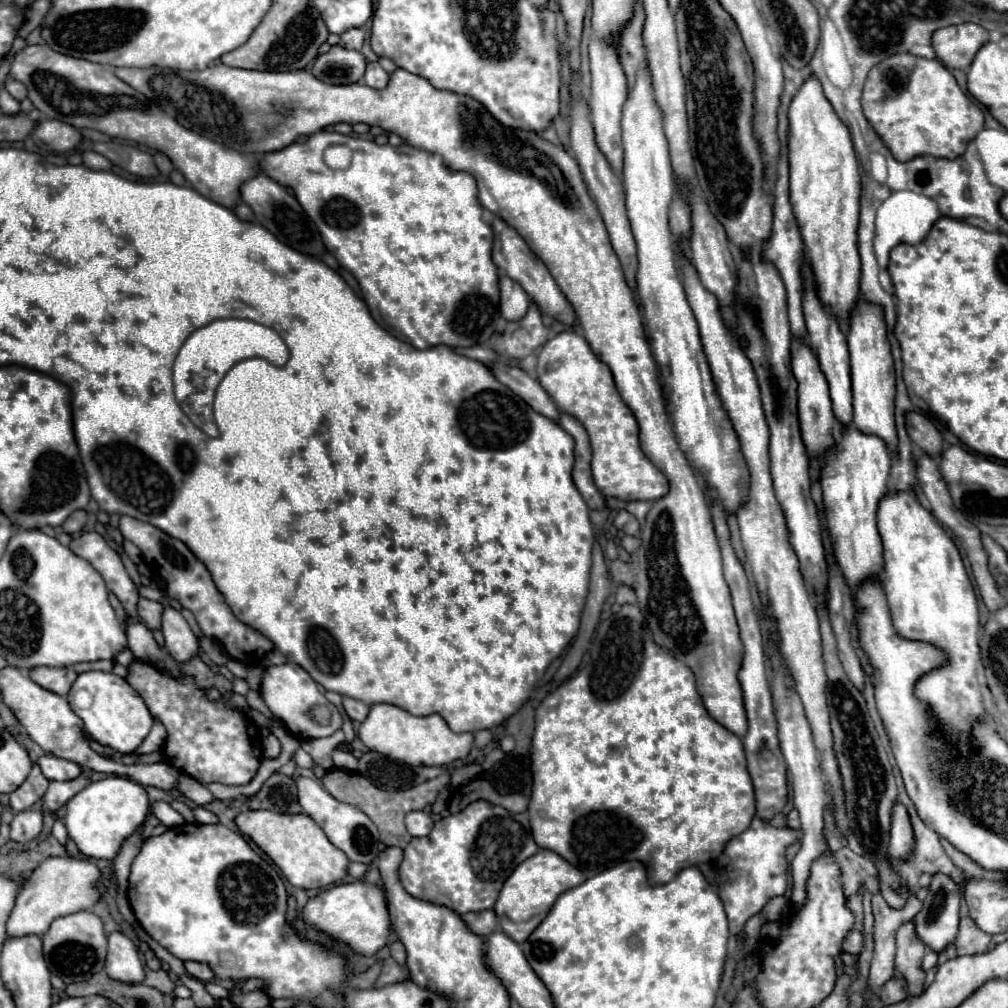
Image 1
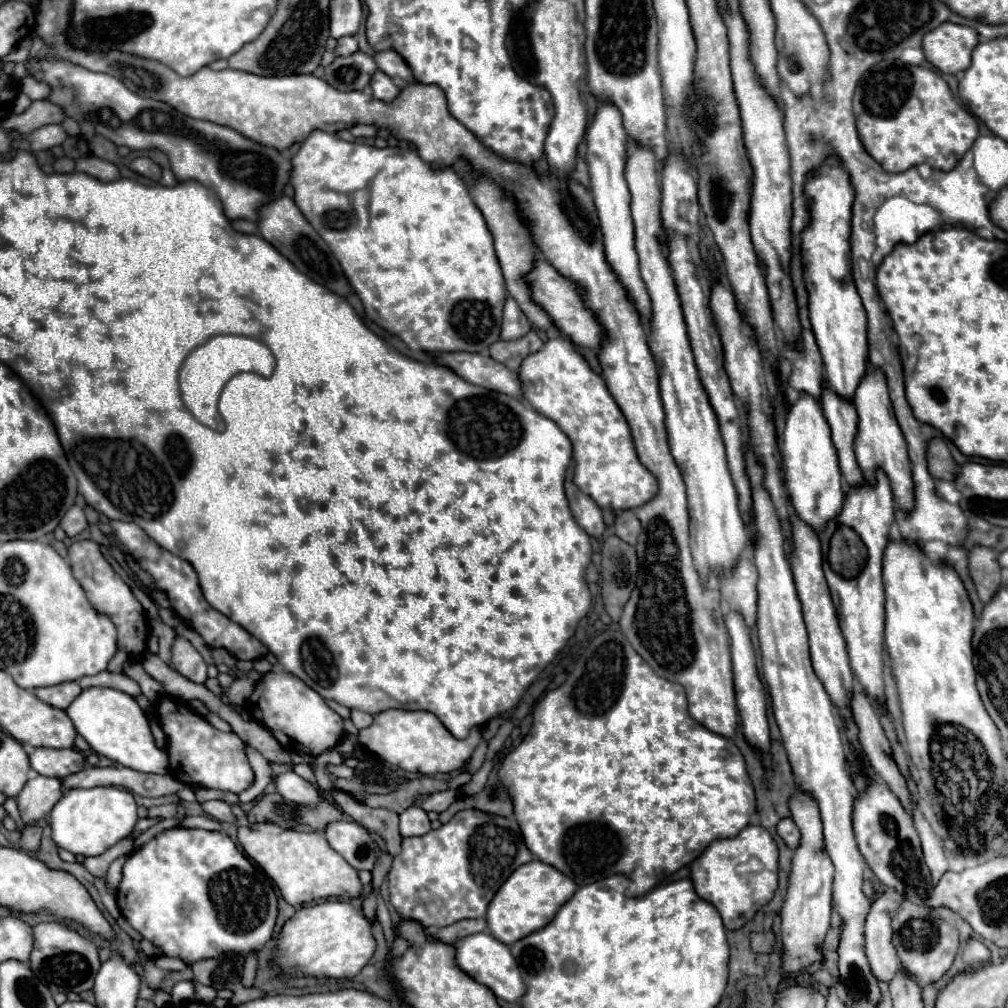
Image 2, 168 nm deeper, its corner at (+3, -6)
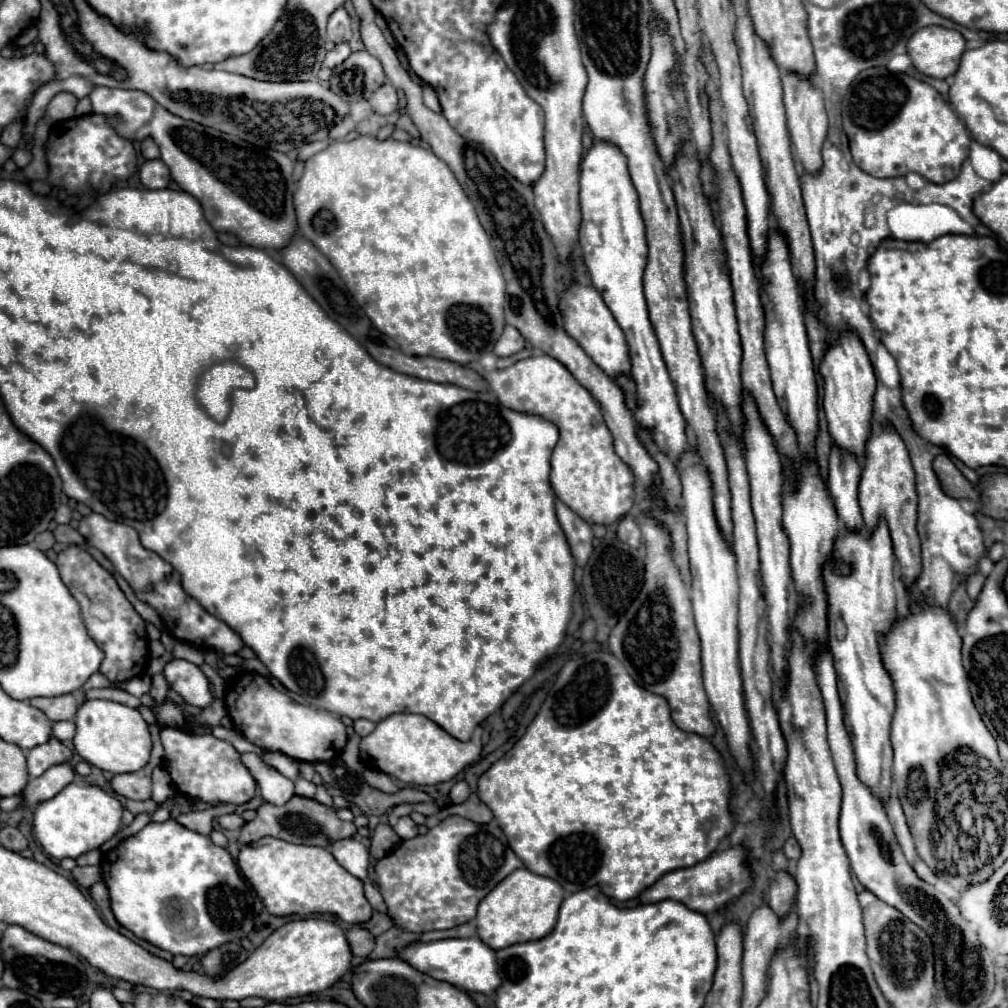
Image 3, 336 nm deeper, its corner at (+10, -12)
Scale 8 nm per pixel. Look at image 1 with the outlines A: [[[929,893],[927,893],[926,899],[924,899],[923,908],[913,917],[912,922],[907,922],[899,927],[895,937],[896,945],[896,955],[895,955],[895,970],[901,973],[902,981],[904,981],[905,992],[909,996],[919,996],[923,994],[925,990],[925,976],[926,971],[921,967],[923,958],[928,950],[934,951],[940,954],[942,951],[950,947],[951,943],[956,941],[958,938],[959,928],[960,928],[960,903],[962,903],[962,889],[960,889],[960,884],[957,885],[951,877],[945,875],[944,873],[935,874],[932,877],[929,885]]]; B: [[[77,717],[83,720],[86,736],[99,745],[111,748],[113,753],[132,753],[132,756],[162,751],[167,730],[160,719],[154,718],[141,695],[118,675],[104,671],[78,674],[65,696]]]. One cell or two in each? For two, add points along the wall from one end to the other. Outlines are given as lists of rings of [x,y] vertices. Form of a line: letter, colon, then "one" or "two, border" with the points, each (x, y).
A: two, border (912, 922), (916, 936), (928, 949)
B: two, border (154, 718), (146, 736), (136, 749), (136, 754)

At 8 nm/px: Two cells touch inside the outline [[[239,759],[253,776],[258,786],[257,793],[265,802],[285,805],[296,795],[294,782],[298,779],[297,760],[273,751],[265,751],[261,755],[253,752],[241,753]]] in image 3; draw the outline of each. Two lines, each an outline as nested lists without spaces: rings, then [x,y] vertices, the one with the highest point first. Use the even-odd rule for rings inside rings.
[[[268,751],[261,754],[260,757],[271,765],[275,767],[279,773],[282,773],[287,779],[291,779],[291,781],[296,782],[298,779],[298,763],[297,760],[291,759],[291,757],[287,757],[283,755],[283,753]]]
[[[241,753],[239,759],[253,776],[253,780],[258,786],[257,793],[262,796],[265,802],[278,806],[285,805],[293,795],[296,795],[294,781],[287,779],[275,767],[265,763],[259,754]]]

